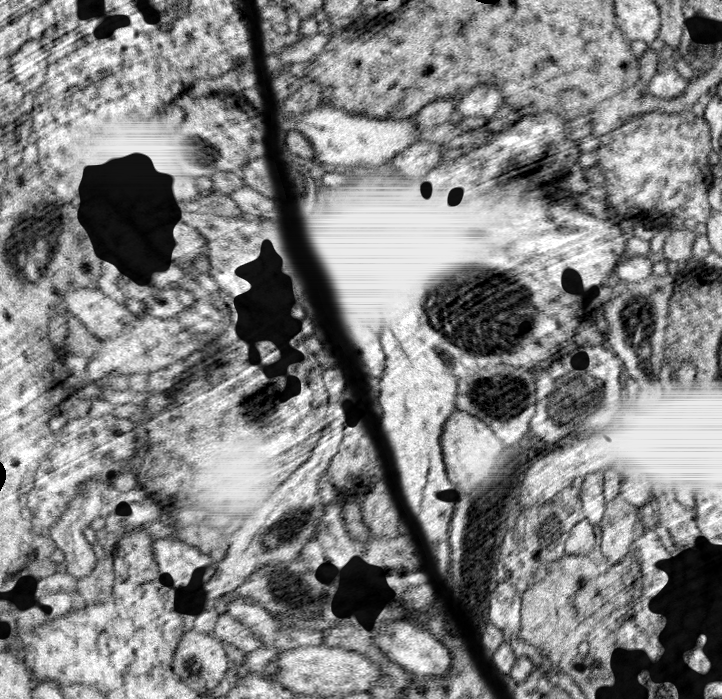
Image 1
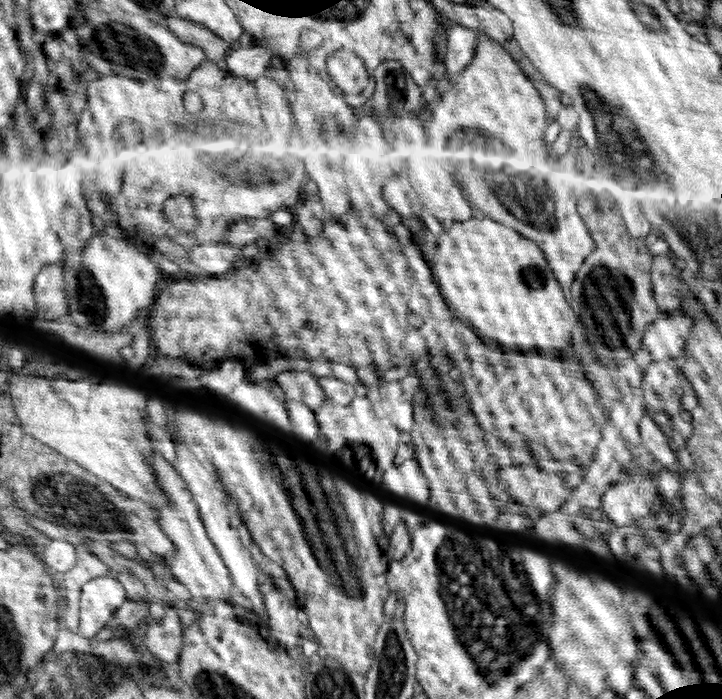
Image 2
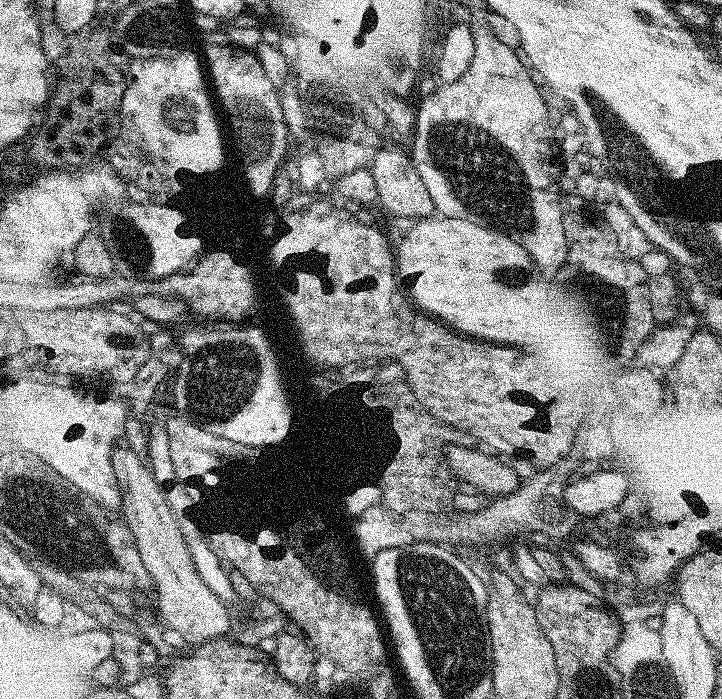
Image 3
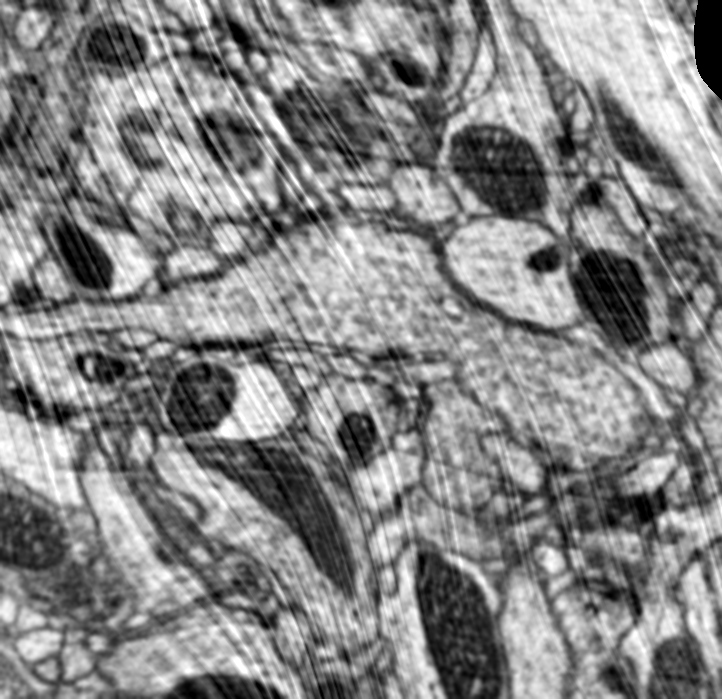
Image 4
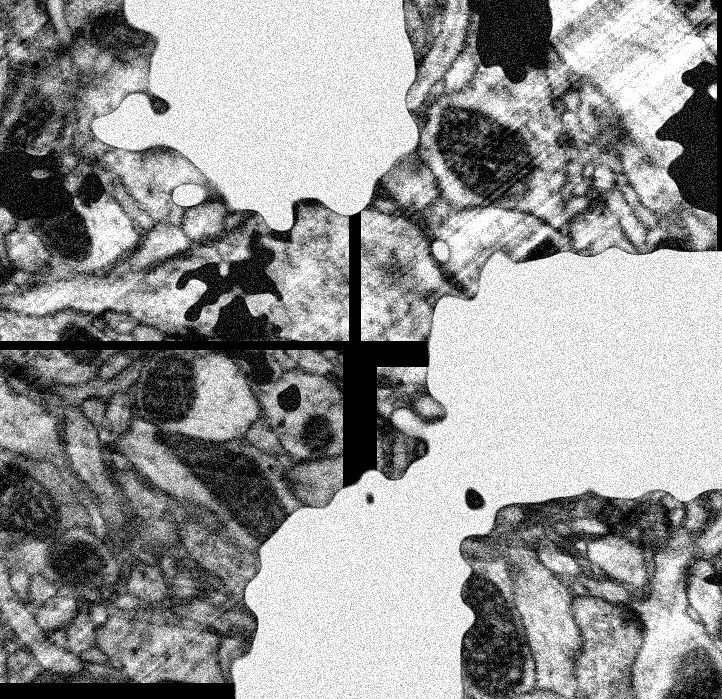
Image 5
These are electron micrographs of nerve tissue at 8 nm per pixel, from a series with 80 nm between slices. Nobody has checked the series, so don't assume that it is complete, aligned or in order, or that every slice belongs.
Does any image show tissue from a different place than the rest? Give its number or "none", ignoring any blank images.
1

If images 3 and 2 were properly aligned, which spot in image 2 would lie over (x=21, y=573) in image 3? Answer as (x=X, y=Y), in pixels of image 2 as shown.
(x=35, y=534)

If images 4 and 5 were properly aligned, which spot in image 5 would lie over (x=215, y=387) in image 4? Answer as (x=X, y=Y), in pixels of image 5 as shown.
(x=187, y=374)

